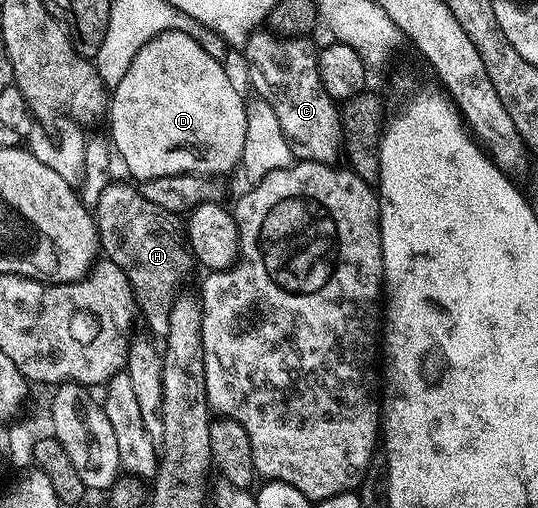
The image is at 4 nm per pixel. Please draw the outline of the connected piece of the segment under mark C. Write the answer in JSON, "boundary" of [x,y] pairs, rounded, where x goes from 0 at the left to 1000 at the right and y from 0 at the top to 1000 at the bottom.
{"boundary":[[[496,61],[467,65],[461,83],[450,91],[454,120],[461,126],[461,159],[481,197],[502,203],[502,219],[517,226],[517,242],[535,276],[545,311],[582,317],[600,325],[625,325],[636,309],[639,254],[632,246],[632,215],[626,201],[599,171],[587,132],[589,98],[580,98],[578,79],[563,73],[515,73]]]}

